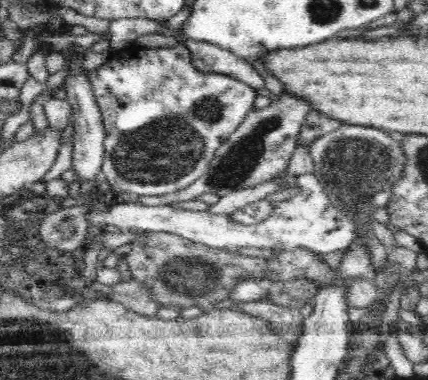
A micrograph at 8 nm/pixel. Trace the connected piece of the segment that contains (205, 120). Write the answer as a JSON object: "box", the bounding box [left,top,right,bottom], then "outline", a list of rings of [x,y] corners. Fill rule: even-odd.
{"box":[88,44,257,195],"outline":[[[135,44],[113,50],[107,62],[88,73],[88,82],[104,125],[104,156],[101,173],[119,193],[169,195],[181,191],[206,173],[219,147],[239,128],[254,109],[257,90],[240,79],[204,73],[191,63],[185,44],[147,48]]]}

